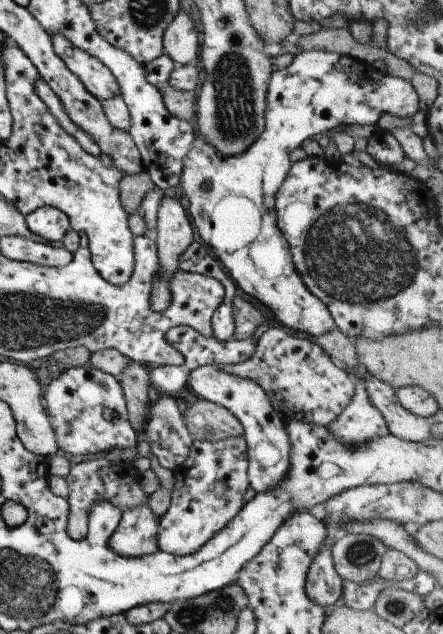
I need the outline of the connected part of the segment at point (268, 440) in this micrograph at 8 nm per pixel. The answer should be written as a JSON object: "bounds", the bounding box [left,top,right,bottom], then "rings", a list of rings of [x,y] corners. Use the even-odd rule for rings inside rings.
{"bounds":[187,364,291,492],"rings":[[[219,364],[196,367],[188,375],[187,391],[225,406],[244,427],[248,447],[248,480],[256,492],[273,489],[290,470],[291,446],[283,415],[273,409],[269,396],[254,379],[226,372]]]}

